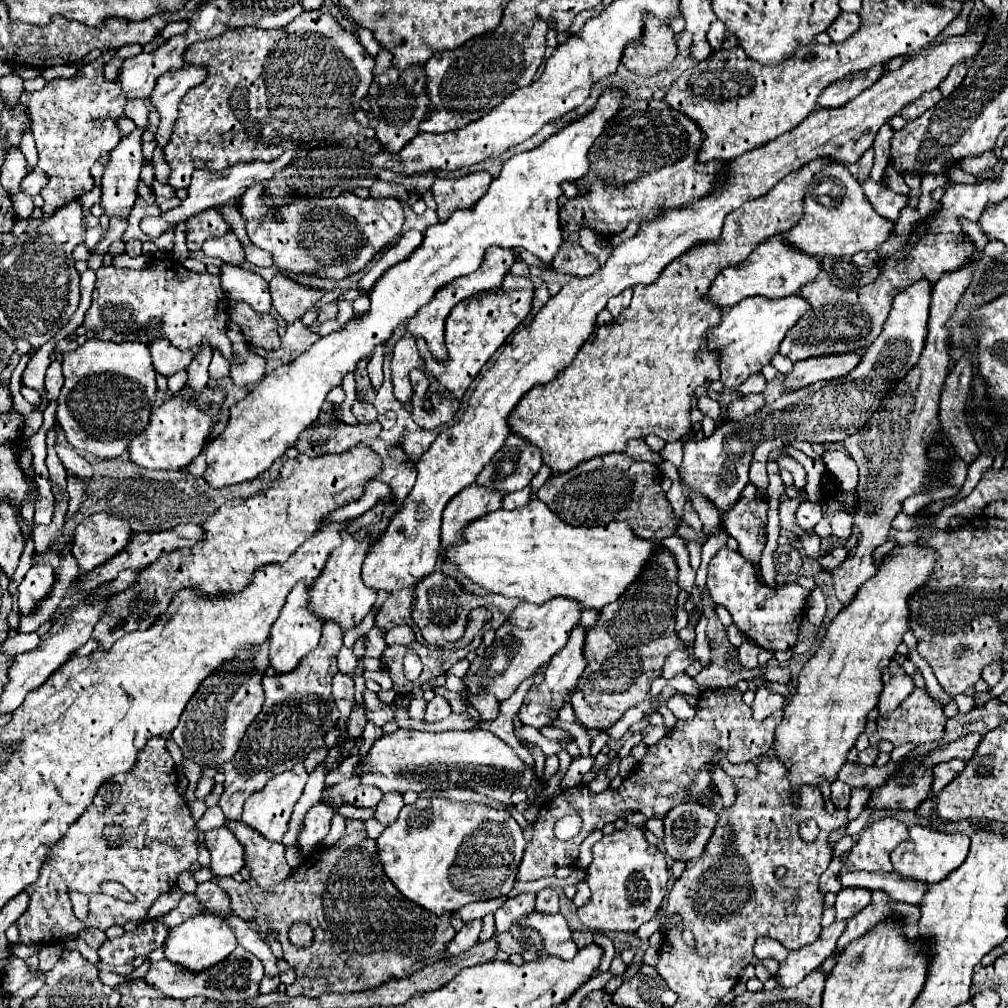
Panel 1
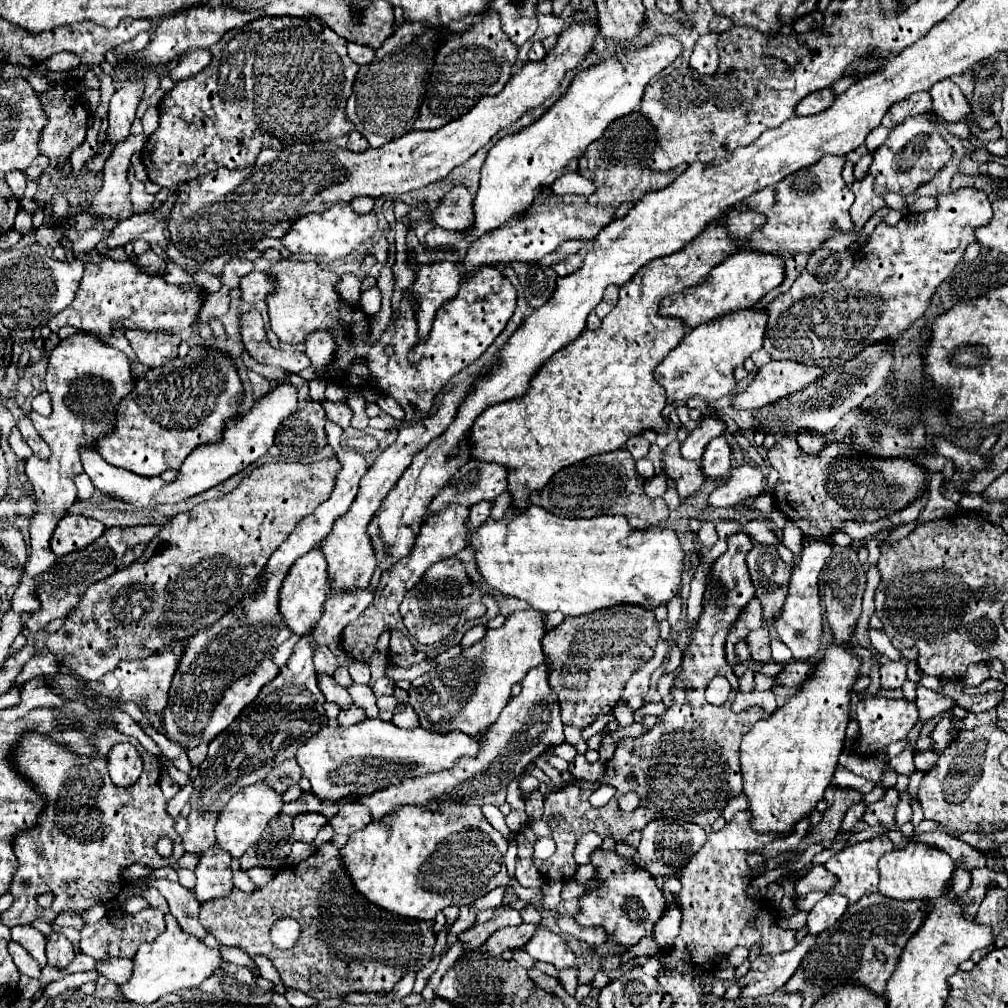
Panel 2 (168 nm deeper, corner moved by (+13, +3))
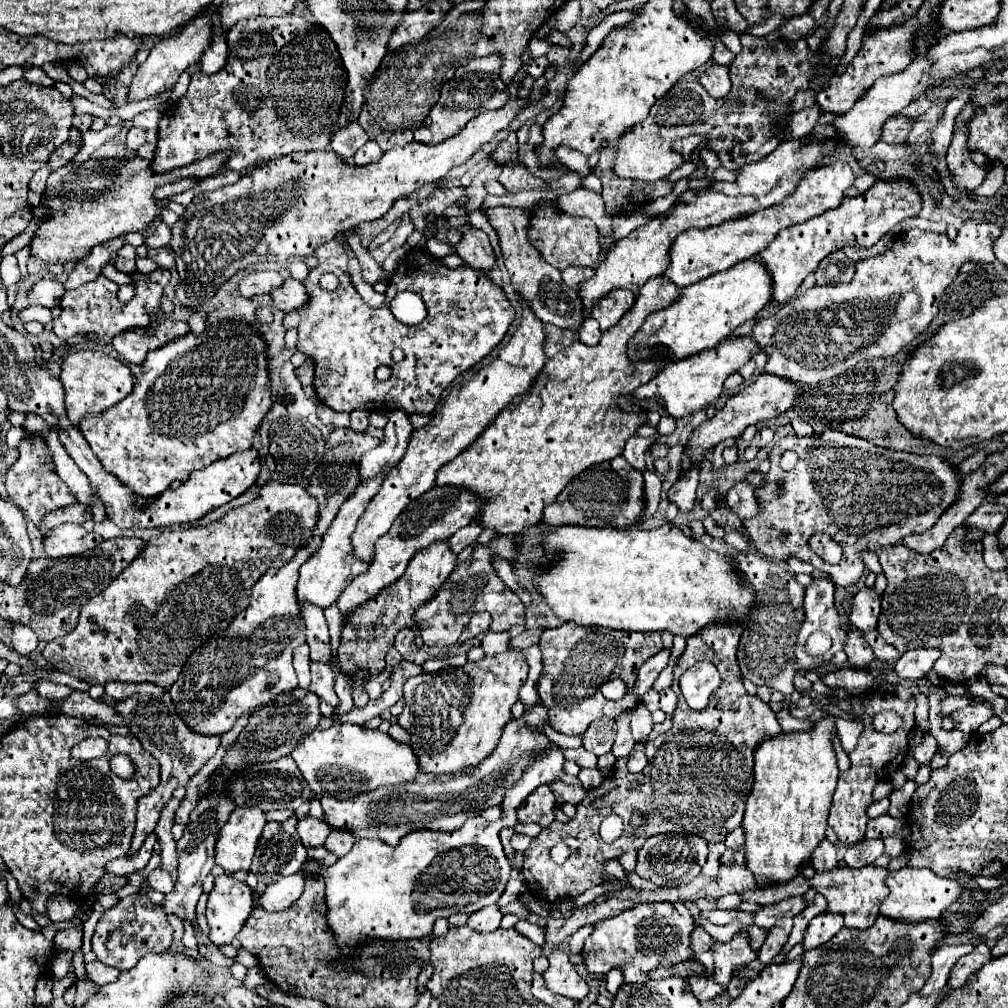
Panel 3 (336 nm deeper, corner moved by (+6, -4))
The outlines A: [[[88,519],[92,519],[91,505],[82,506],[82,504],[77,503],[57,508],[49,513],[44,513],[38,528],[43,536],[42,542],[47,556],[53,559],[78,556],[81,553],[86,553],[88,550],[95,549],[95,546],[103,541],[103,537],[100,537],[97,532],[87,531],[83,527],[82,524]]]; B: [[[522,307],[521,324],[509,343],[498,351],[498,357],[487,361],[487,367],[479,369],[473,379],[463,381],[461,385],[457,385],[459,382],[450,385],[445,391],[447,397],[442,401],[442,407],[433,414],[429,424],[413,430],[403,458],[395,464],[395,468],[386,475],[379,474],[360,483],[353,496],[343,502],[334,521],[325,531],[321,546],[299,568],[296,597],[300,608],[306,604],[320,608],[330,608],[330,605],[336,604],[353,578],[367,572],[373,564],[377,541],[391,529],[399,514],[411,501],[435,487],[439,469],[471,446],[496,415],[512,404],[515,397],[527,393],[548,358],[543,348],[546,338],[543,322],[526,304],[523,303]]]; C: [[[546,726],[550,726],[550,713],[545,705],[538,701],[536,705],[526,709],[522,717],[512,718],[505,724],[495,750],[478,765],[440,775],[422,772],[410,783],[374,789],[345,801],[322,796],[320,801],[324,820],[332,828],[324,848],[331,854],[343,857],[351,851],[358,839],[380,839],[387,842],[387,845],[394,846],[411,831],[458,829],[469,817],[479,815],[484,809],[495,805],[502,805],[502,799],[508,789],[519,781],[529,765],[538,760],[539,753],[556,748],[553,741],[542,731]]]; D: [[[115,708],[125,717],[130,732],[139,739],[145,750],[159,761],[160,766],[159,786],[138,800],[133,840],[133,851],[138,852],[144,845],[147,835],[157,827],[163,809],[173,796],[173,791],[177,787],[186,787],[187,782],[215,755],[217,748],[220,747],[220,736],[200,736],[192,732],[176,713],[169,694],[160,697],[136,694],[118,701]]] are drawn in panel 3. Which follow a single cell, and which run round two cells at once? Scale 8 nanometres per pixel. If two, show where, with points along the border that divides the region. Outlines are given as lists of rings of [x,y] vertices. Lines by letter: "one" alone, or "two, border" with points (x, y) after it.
A: two, border (81, 524), (74, 522), (59, 524), (43, 538)
B: two, border (385, 475), (376, 492), (367, 502), (349, 537), (351, 555), (368, 566)
C: two, border (332, 829), (346, 827), (356, 839)
D: one

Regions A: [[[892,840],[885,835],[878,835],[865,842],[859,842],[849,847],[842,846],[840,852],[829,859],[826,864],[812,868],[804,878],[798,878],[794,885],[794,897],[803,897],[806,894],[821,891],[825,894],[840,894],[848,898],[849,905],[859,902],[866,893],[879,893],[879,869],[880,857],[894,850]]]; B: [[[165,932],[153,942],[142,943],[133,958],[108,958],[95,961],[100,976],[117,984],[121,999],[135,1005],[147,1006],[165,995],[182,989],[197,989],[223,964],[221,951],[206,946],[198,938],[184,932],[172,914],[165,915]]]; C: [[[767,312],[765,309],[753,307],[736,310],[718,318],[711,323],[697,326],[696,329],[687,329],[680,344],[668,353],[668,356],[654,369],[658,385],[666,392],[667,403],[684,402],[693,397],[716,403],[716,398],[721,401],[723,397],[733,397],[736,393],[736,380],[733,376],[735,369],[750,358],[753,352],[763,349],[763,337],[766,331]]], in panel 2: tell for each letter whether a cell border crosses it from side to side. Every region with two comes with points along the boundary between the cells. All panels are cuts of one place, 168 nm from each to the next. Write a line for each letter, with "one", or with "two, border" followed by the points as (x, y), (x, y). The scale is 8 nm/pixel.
A: two, border (823, 864), (836, 879), (828, 891), (829, 893)
B: two, border (131, 959), (130, 977), (117, 985)
C: one

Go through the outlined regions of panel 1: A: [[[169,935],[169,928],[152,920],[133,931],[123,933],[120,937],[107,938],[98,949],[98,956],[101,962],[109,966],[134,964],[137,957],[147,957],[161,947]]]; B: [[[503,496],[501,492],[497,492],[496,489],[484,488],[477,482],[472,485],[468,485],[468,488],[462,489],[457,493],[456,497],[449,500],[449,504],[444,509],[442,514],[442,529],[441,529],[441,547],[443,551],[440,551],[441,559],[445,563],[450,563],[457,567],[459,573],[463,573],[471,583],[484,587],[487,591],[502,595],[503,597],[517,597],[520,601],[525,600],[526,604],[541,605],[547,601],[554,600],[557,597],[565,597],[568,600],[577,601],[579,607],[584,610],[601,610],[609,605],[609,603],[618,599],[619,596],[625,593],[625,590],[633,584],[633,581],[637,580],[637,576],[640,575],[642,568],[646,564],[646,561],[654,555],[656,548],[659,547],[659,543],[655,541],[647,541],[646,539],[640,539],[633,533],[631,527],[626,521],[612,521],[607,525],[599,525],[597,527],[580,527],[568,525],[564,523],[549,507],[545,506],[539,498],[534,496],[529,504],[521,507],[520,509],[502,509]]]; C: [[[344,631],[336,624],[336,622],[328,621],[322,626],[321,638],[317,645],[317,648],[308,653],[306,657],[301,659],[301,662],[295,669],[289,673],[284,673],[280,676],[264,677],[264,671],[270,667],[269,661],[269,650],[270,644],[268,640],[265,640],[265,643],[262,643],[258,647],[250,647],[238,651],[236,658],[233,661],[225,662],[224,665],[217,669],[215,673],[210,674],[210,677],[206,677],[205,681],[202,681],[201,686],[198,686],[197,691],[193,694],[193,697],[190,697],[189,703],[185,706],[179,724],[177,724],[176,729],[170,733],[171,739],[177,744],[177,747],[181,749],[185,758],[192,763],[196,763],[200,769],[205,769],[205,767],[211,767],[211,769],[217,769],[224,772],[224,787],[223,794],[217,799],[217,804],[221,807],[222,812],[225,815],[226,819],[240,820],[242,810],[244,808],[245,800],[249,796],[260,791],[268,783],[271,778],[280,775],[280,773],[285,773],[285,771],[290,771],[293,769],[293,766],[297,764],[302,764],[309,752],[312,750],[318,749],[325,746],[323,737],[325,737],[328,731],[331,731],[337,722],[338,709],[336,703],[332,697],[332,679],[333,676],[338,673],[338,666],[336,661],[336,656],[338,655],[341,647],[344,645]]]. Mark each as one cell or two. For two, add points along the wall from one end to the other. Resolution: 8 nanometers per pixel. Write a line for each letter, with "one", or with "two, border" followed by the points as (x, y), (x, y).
A: one
B: two, border (501, 508), (471, 520), (461, 532), (461, 541), (458, 544), (451, 544), (443, 549)
C: two, border (262, 675), (263, 701), (260, 710), (241, 737), (234, 757), (224, 763), (220, 770)

